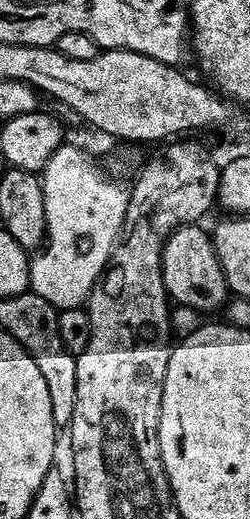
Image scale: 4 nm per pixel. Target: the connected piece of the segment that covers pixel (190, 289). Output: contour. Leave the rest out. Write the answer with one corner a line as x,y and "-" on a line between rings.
200,223
185,224
165,237
165,245
161,251
161,273
170,301
176,302
180,307
193,308
196,312
208,314
215,311
221,303
224,305
231,293
225,275
222,274
217,252
213,249
210,233
204,232
201,227

